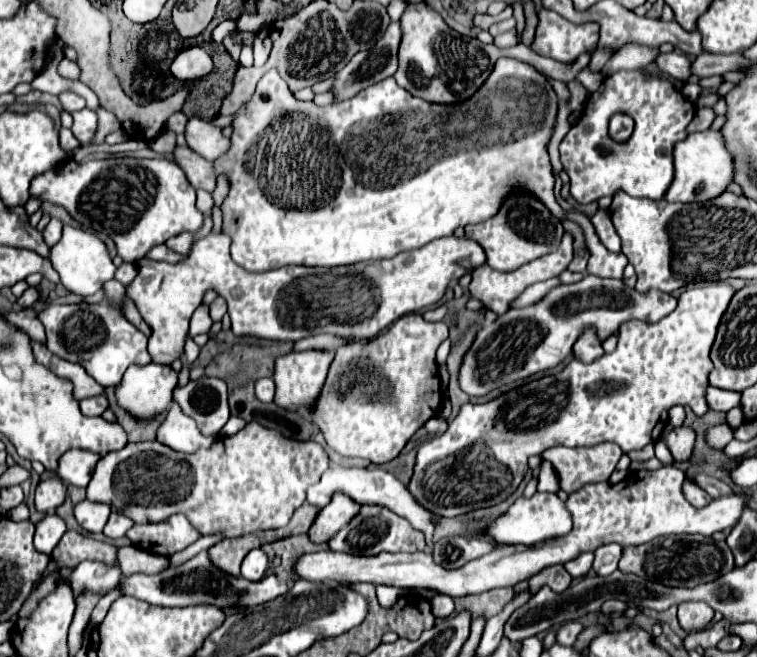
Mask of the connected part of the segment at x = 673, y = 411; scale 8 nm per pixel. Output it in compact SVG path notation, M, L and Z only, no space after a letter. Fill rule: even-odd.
M674 406L668 412L668 423L673 425L675 428L682 426L685 418L686 413L683 406Z

